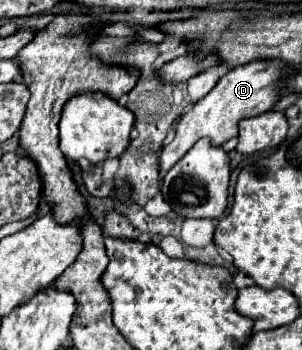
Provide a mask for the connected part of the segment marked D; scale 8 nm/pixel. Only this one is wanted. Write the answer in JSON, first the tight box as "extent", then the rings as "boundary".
{"extent":[160,61,284,175],"boundary":[[[256,61],[256,63],[248,63],[244,67],[236,67],[236,69],[228,71],[206,97],[196,101],[182,115],[182,119],[176,125],[172,143],[164,145],[160,151],[160,173],[166,175],[170,171],[170,167],[178,159],[182,159],[186,155],[186,151],[198,139],[208,137],[214,147],[220,147],[222,143],[226,143],[228,139],[238,135],[238,121],[240,119],[256,117],[260,113],[270,111],[280,97],[278,79],[282,77],[282,67],[284,67],[284,63],[276,63],[276,61]]]}

